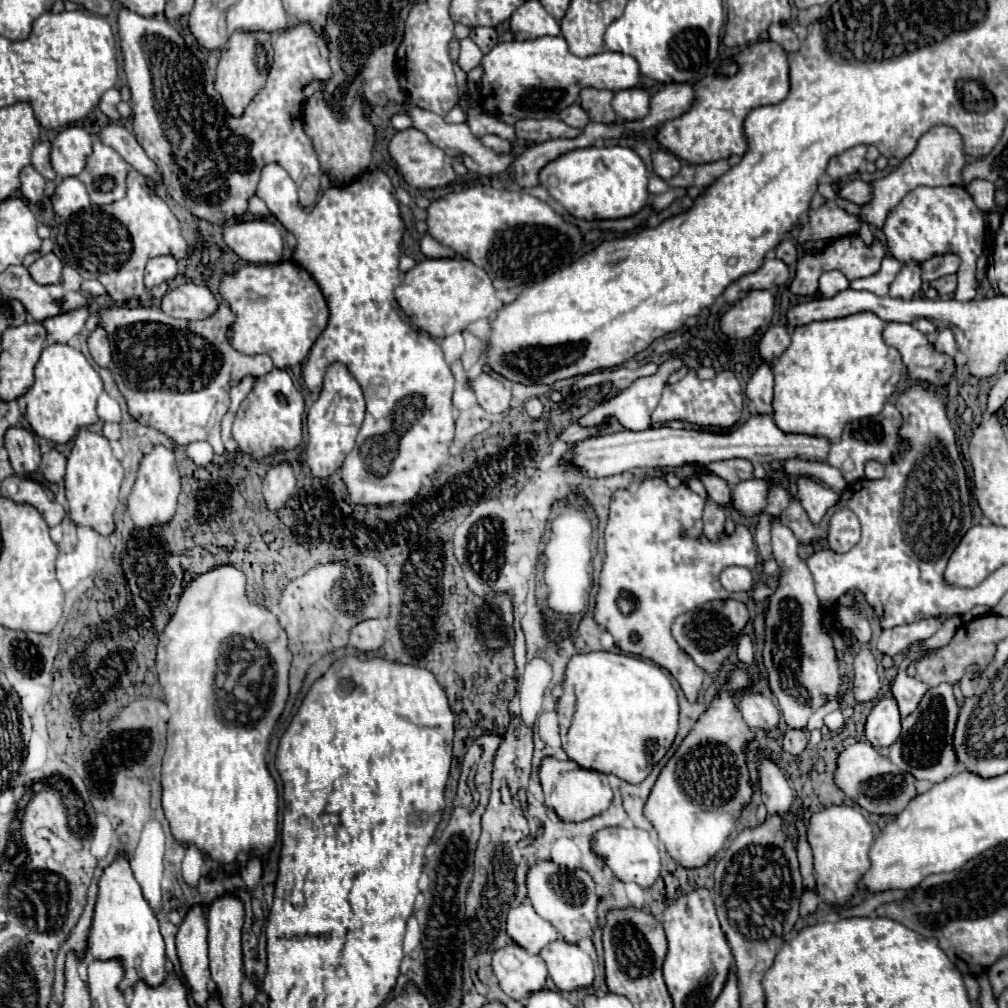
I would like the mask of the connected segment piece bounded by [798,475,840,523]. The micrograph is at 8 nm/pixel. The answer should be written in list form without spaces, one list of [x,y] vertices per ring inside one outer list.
[[[802,475],[798,477],[798,499],[802,501],[804,511],[808,513],[812,523],[818,523],[824,513],[838,503],[840,497],[827,485],[816,483],[810,477]]]

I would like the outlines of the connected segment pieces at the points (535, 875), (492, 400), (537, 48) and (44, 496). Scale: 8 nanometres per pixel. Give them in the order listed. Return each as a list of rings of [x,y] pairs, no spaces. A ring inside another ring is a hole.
[[[536,861],[530,865],[526,875],[528,899],[536,913],[550,921],[558,935],[566,941],[576,943],[582,937],[590,937],[598,921],[598,895],[594,891],[594,879],[584,869],[564,869],[554,861]]]
[[[480,373],[476,379],[468,381],[470,389],[476,395],[476,401],[482,409],[486,409],[488,413],[502,413],[504,409],[510,407],[512,395],[508,393],[508,389],[494,379],[490,373]]]
[[[562,35],[540,37],[534,41],[498,43],[488,55],[484,55],[482,67],[484,77],[480,105],[510,125],[526,117],[558,117],[560,109],[578,101],[584,87],[616,91],[612,109],[618,119],[636,121],[648,113],[650,95],[644,89],[632,89],[640,87],[640,65],[632,55],[604,51],[582,59],[570,53]]]
[[[18,475],[6,477],[2,481],[2,495],[16,503],[34,505],[46,519],[48,527],[58,525],[66,515],[64,507],[56,501],[54,493],[50,489],[42,487],[38,481],[32,481],[28,477],[18,477]]]

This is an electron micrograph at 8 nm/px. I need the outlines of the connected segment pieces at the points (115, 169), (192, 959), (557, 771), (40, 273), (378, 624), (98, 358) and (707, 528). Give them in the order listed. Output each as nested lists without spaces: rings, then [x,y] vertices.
[[[96,141],[94,151],[86,159],[86,167],[78,179],[86,185],[90,201],[104,205],[126,195],[126,173],[128,163],[112,147]]]
[[[196,903],[188,909],[176,935],[176,949],[182,963],[182,973],[192,991],[194,1001],[204,1007],[210,995],[208,973],[208,925],[204,905]]]
[[[544,757],[538,777],[542,783],[542,791],[544,791],[544,805],[554,809],[556,815],[568,823],[580,823],[580,821],[600,815],[602,811],[610,807],[610,801],[613,799],[608,775],[582,769],[574,761],[560,761],[554,757]]]
[[[46,253],[38,261],[34,261],[28,267],[28,271],[32,273],[34,281],[40,281],[42,285],[48,285],[48,283],[60,283],[62,267],[64,267],[62,261],[54,253]]]
[[[366,619],[350,629],[350,645],[360,653],[376,651],[378,647],[382,647],[384,639],[386,623],[380,619]]]
[[[100,325],[88,335],[88,349],[92,353],[92,359],[100,367],[108,367],[108,363],[110,363],[110,341],[108,341],[106,331]]]
[[[712,497],[706,499],[704,505],[704,533],[708,533],[708,537],[712,537],[712,541],[716,541],[716,537],[724,531],[724,519],[726,513],[720,505],[716,505],[716,501],[712,501]]]

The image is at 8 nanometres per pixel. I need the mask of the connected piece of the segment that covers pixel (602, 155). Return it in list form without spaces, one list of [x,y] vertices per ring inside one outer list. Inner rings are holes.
[[[620,145],[574,149],[552,161],[552,165],[546,165],[544,173],[540,173],[540,183],[548,187],[564,211],[586,221],[630,217],[648,203],[646,165],[632,149]]]

